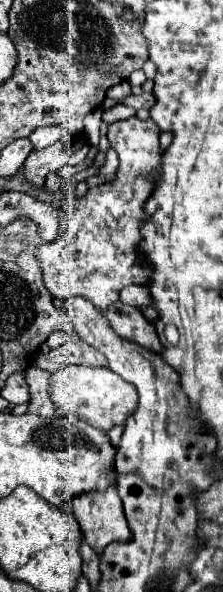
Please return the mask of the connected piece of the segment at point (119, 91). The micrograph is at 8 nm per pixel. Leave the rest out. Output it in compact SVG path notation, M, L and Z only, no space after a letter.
M123 81L123 83L115 85L115 87L111 87L111 89L107 91L107 97L113 97L113 99L123 99L123 97L127 97L129 93L131 93L131 85L129 85L129 81Z

